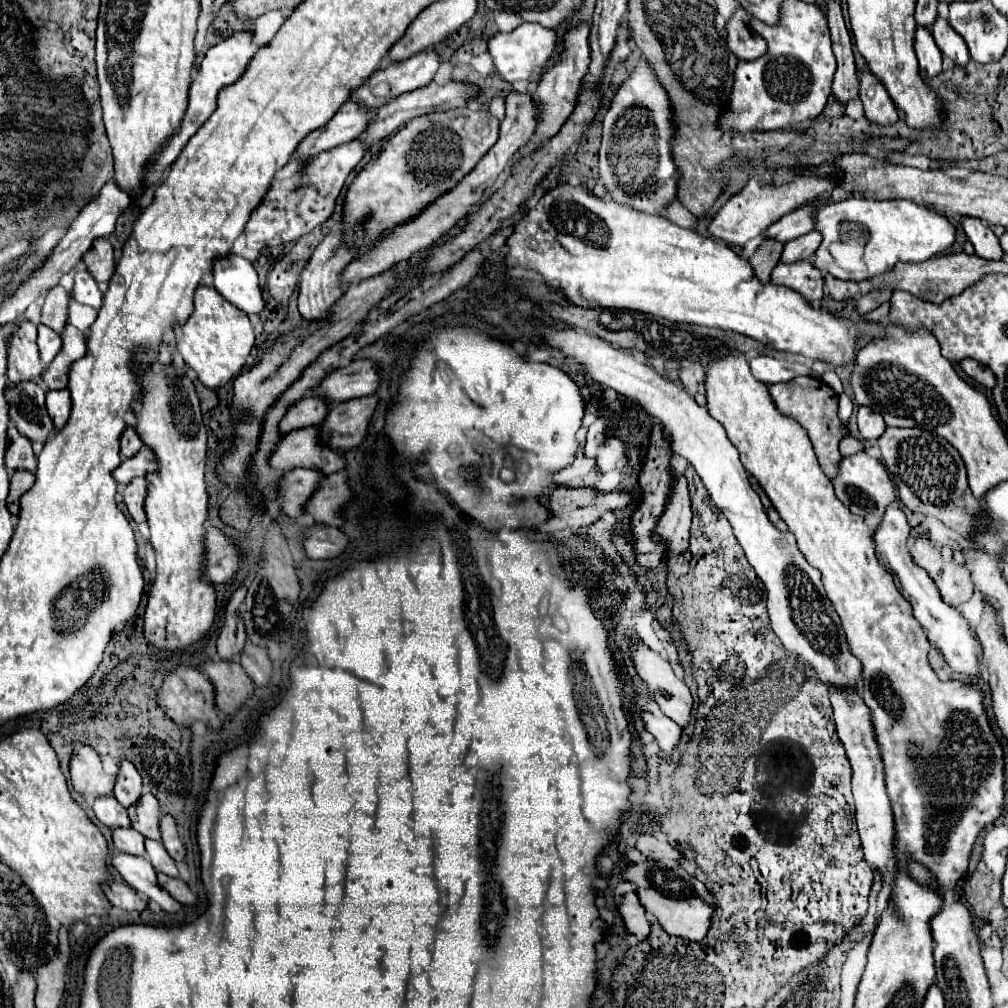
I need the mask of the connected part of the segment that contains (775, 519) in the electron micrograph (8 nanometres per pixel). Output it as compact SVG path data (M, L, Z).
M750 476L750 484L752 484L752 488L758 492L758 496L762 498L762 504L764 504L764 510L766 510L766 514L768 514L768 518L770 518L770 522L780 530L780 532L786 532L788 530L788 526L780 520L780 516L778 516L778 512L774 510L774 506L770 504L770 500L768 500L768 496L766 496L766 492L760 488L760 484L756 482L756 478L754 476Z

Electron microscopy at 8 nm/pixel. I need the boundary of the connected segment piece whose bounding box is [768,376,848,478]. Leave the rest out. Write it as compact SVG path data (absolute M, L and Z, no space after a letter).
M800 376L800 378L794 378L790 382L768 384L768 390L770 390L770 396L772 396L776 408L780 412L784 412L786 416L794 418L802 428L806 428L824 474L828 478L836 478L838 464L842 460L842 454L838 450L838 442L844 436L848 436L848 426L838 418L838 396L836 396L836 392L828 384L824 384L822 380L808 378L808 376Z

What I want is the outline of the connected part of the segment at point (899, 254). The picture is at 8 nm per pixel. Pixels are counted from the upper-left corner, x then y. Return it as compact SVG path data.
M846 198L822 206L816 212L816 230L786 242L782 262L810 260L814 256L814 266L822 272L842 280L862 282L892 270L898 262L924 262L938 256L946 252L954 240L954 226L936 210L918 206L910 200Z

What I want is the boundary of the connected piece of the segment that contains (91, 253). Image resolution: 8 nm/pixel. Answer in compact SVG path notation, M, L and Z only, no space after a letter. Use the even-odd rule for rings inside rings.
M96 238L92 248L82 256L88 272L94 276L96 282L108 282L114 274L114 258L112 258L112 244L106 238Z

